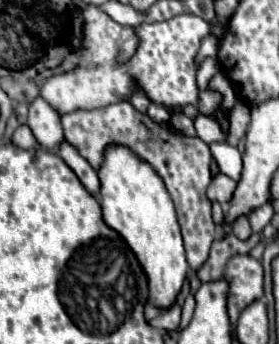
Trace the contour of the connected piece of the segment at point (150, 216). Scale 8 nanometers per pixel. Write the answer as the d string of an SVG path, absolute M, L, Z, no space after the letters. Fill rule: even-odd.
M108 144L104 148L104 160L98 168L98 178L100 206L106 224L118 230L130 248L134 248L134 254L138 256L150 280L150 300L160 308L172 306L184 284L184 278L188 276L188 262L184 256L176 210L162 178L146 160L142 160L124 144Z

